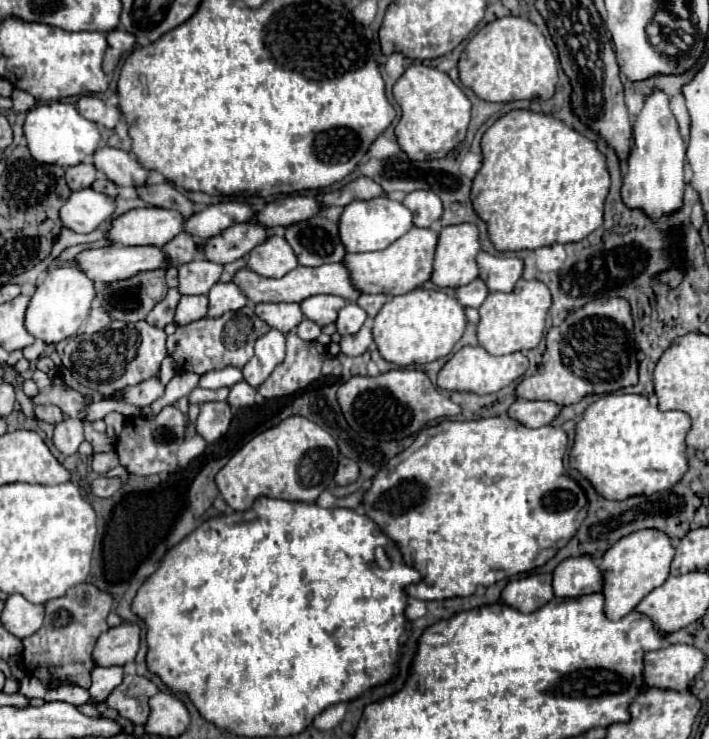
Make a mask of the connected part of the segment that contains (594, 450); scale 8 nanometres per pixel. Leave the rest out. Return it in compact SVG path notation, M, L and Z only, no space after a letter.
M603 395L585 409L583 419L577 423L569 465L585 475L605 499L623 501L633 495L653 495L657 491L667 491L687 473L689 447L685 443L685 435L689 433L689 427L691 419L685 415L685 411L661 411L645 395Z

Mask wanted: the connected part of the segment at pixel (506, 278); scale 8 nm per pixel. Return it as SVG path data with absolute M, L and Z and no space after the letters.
M481 251L477 255L477 265L479 265L479 277L485 281L487 289L493 291L503 291L509 293L513 291L515 283L523 275L523 261L519 257L497 257Z

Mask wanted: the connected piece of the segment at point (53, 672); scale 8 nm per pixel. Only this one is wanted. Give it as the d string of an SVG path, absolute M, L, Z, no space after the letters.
M91 583L71 587L65 597L45 603L45 623L33 635L23 639L21 665L31 667L31 675L37 677L45 689L55 689L61 683L79 685L89 689L91 669L95 667L93 647L97 637L109 629L107 615L111 611L113 597Z

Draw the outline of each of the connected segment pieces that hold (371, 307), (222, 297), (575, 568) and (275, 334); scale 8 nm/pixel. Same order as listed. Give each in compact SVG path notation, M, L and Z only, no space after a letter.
M361 295L357 299L357 305L363 307L369 317L375 317L379 313L379 309L385 305L385 301L387 301L385 295Z
M217 283L209 291L209 313L207 317L219 317L227 311L237 311L247 305L245 293L235 283Z
M569 557L553 571L553 591L557 597L579 597L603 589L603 575L593 557Z
M269 329L261 339L257 339L255 355L243 367L243 379L249 385L259 387L283 359L285 359L285 335L277 329Z

